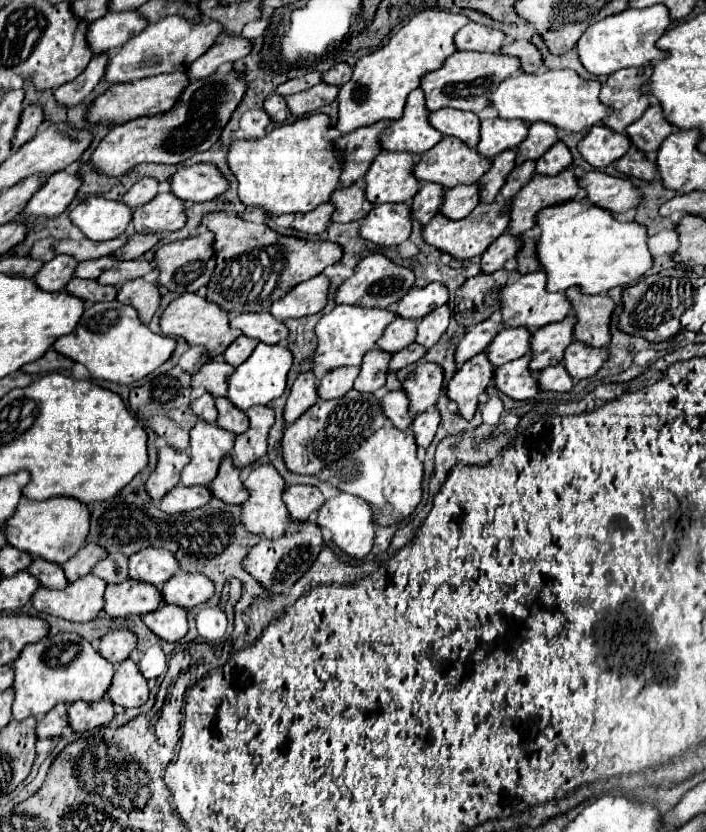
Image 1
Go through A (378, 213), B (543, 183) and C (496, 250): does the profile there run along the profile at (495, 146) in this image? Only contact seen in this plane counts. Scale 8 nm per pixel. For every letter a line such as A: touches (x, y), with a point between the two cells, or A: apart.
A: apart
B: apart
C: apart

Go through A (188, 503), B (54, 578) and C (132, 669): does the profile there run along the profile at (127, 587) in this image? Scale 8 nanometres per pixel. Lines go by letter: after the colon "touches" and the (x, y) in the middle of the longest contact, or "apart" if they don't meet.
A: apart
B: apart
C: apart

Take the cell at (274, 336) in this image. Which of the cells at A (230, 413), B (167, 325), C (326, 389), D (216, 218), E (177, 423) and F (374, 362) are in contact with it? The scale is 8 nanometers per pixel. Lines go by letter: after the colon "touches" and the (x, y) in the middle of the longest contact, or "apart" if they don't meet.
A: apart
B: touches (233, 327)
C: apart
D: touches (249, 312)
E: apart
F: apart

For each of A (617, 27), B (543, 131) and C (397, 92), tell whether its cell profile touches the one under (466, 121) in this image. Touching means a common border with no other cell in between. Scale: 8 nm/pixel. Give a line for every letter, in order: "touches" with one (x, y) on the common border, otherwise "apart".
A: apart
B: apart
C: apart

